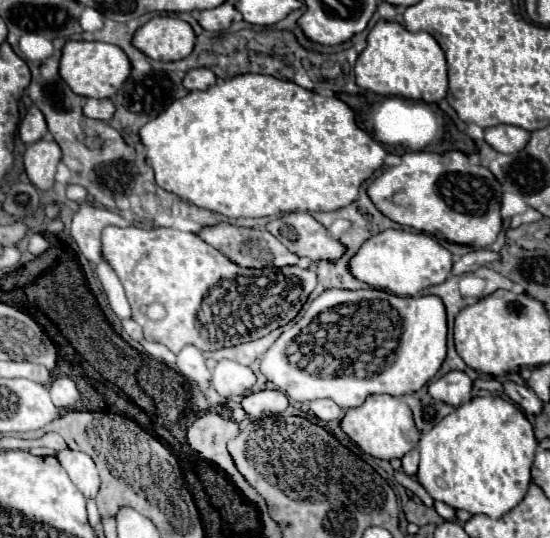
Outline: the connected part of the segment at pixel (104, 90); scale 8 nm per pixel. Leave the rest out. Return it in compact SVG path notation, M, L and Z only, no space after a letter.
M66 42L60 58L60 78L80 96L110 98L118 92L130 74L128 56L114 44L106 42Z

